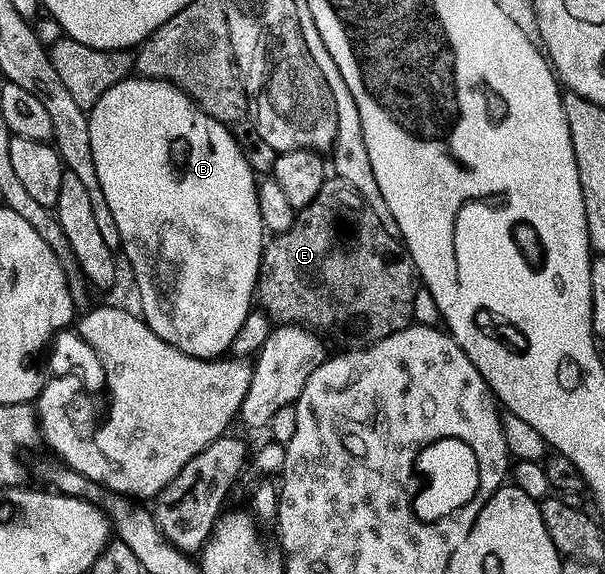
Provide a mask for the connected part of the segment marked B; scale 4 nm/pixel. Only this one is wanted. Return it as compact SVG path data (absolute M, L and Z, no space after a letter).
M128 76L122 82L113 84L113 88L109 88L109 92L105 92L105 96L101 96L101 100L97 100L95 105L90 107L87 123L89 140L92 141L93 164L96 165L97 178L105 194L105 202L109 204L114 223L120 232L121 254L127 257L127 262L135 273L135 286L139 289L139 302L143 305L143 321L150 330L157 332L157 336L161 336L161 340L165 340L165 344L189 356L215 360L226 355L232 349L237 332L241 332L247 315L253 310L253 299L259 285L259 265L263 259L265 245L257 177L255 178L254 172L251 171L251 162L243 155L238 140L231 135L232 127L226 122L213 120L213 116L206 114L184 90L180 90L172 82L138 76Z

